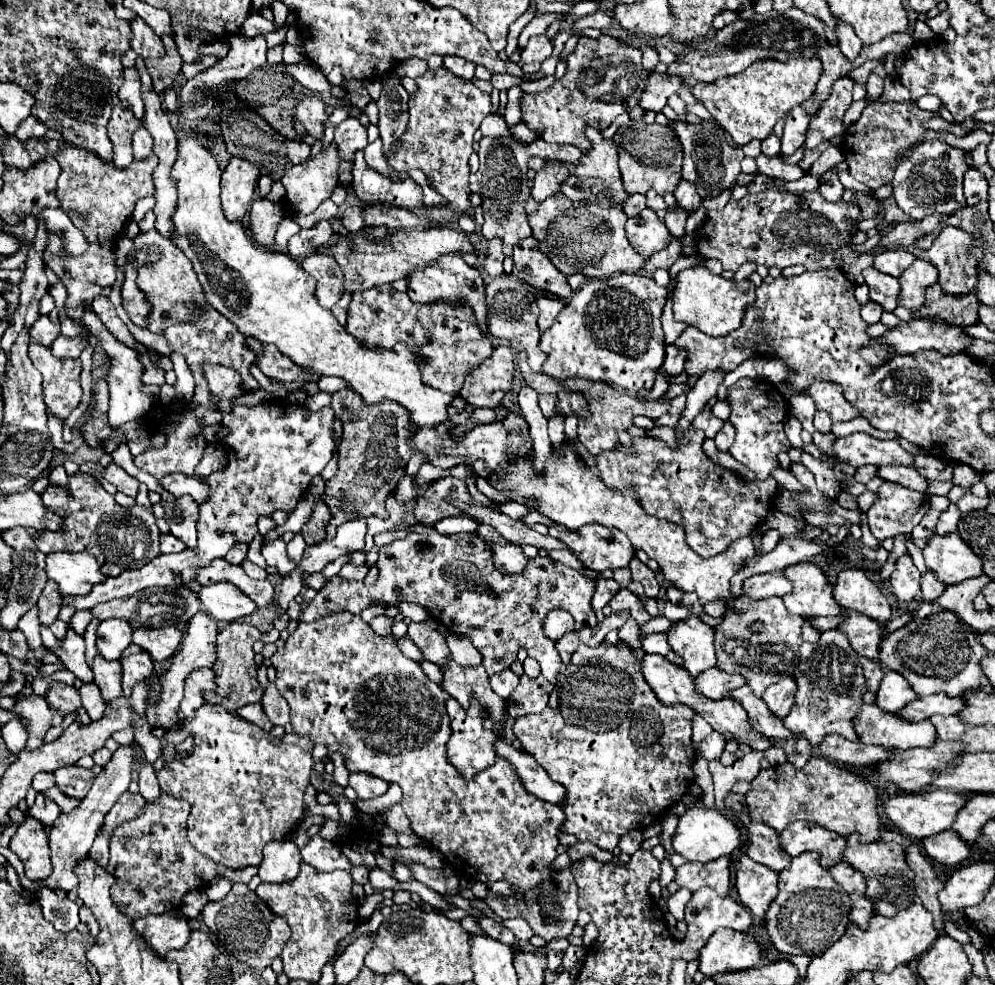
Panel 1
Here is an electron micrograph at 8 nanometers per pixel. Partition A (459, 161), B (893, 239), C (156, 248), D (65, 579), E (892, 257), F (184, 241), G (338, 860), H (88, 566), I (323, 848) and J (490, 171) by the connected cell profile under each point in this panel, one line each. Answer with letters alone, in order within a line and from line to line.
A
B
C
D H
E
F
G I
J

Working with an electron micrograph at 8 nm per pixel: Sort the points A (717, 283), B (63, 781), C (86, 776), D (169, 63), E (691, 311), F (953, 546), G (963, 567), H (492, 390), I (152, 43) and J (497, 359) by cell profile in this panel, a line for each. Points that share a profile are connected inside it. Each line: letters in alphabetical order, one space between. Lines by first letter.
A E
B C
D
F G
H J
I

